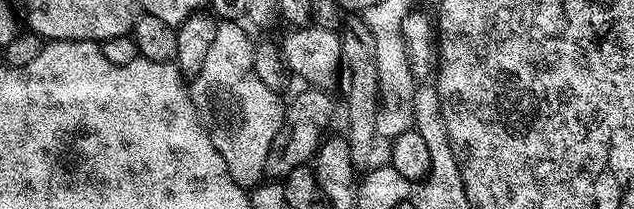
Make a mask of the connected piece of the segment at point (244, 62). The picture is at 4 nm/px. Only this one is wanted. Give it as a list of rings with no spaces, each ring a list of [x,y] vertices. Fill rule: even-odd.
[[[221,21],[215,31],[215,39],[203,58],[203,67],[192,74],[189,94],[197,108],[197,114],[209,132],[211,143],[215,143],[215,151],[223,155],[223,163],[227,163],[227,171],[231,171],[231,179],[239,183],[247,191],[262,184],[267,167],[267,151],[271,151],[271,143],[275,143],[275,135],[279,135],[279,127],[285,118],[285,105],[281,93],[271,91],[266,87],[259,75],[255,75],[253,62],[254,38],[249,38],[250,30],[244,24],[236,21]]]

